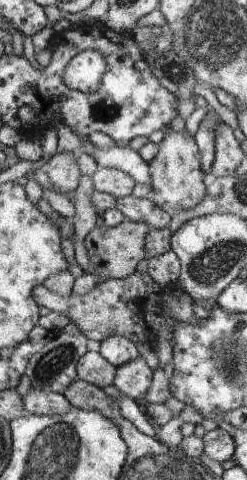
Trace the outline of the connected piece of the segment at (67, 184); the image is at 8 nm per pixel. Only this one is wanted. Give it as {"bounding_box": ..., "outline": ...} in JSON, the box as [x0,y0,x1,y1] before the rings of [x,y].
{"bounding_box":[44,151,83,194],"outline":[[[71,151],[54,154],[44,169],[54,185],[65,194],[69,190],[76,190],[83,175]]]}

